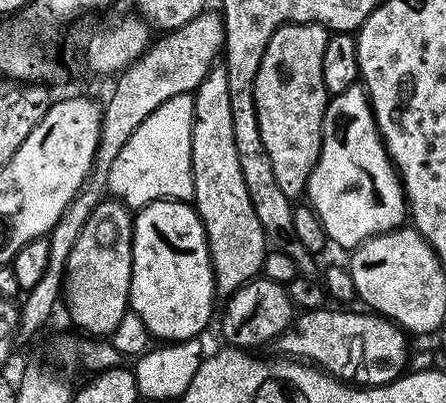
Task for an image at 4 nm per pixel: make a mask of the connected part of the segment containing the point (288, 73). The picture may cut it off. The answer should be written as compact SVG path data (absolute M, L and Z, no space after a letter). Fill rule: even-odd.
M285 24L275 30L275 34L267 42L267 50L255 78L255 106L259 130L263 134L263 146L267 146L267 154L271 154L271 166L274 167L279 188L292 200L304 195L308 189L310 174L320 160L324 138L324 112L331 97L325 88L323 76L324 51L327 50L329 37L330 33L324 24Z

